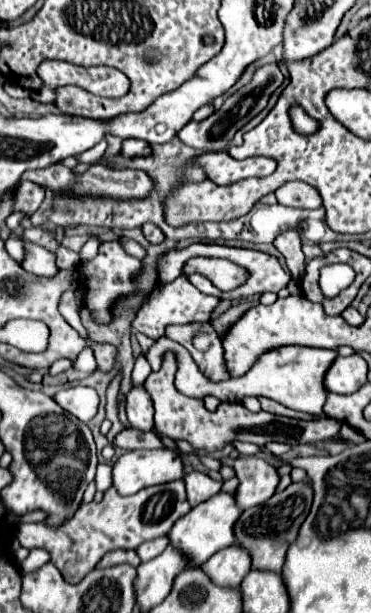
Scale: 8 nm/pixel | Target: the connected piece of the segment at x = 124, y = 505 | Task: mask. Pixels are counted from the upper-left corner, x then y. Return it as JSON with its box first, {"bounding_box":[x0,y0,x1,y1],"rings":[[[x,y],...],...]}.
{"bounding_box":[17,480,191,582],"rings":[[[175,480],[169,484],[159,484],[159,486],[149,486],[139,490],[137,494],[131,496],[121,496],[117,490],[111,486],[105,494],[103,500],[83,504],[75,516],[61,526],[49,526],[45,522],[37,524],[21,524],[17,528],[17,540],[21,546],[33,550],[33,548],[43,548],[51,554],[51,562],[59,568],[63,578],[67,582],[79,582],[83,580],[95,564],[111,550],[137,550],[139,544],[153,540],[157,536],[165,536],[171,526],[185,516],[191,510],[187,498],[185,498],[185,482]]]}

